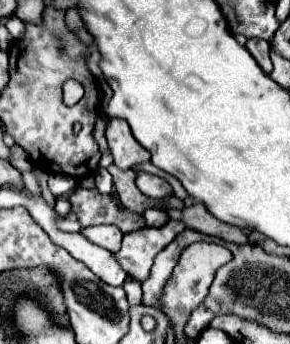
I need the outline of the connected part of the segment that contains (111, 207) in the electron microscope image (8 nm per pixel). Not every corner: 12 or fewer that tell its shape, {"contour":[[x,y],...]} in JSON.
{"contour":[[77,187],[69,201],[83,227],[115,225],[139,231],[145,219],[117,197]]}

